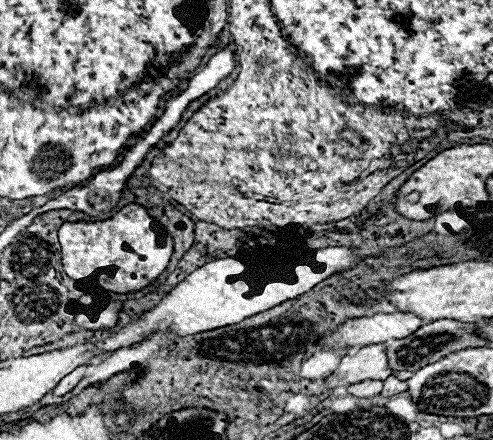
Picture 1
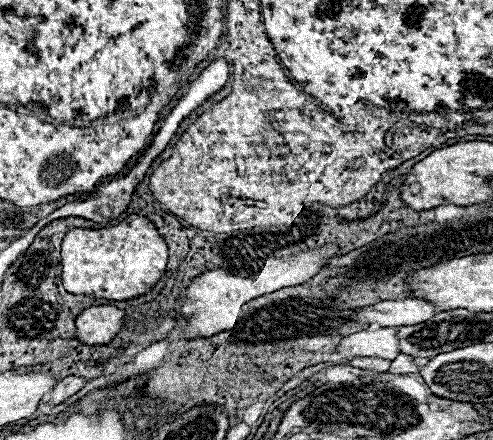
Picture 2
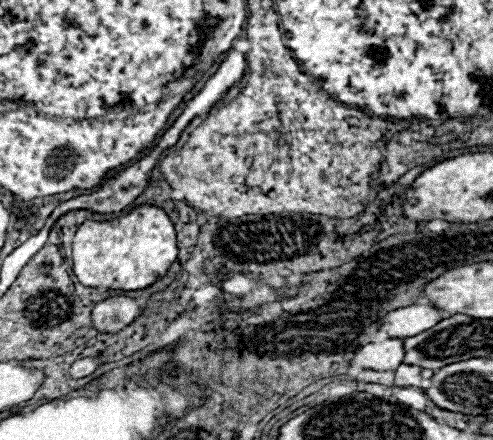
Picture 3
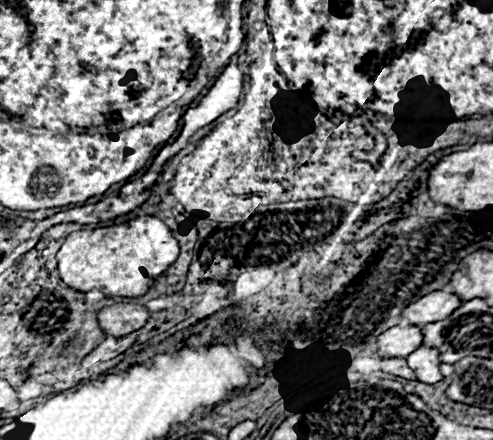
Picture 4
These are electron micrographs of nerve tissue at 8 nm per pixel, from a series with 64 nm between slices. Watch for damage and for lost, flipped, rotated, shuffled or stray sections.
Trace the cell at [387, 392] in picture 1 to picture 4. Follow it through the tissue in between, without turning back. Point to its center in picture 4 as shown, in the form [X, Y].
[425, 361]

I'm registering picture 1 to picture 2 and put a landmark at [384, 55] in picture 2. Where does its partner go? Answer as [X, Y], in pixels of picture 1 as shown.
[376, 55]

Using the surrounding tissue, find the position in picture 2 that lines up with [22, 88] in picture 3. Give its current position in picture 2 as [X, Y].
[22, 90]

